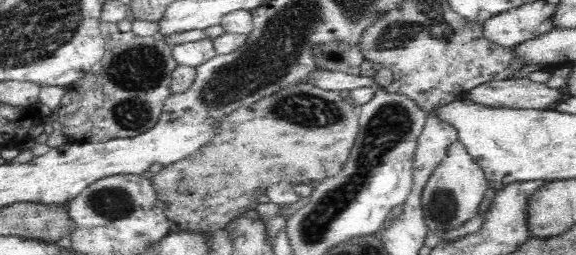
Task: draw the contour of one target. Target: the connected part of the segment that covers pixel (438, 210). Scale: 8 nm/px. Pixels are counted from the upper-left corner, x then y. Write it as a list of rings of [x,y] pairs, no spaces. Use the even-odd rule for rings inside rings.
[[[455,141],[449,144],[444,150],[444,157],[435,165],[435,168],[428,174],[423,192],[422,192],[422,209],[424,212],[425,222],[433,232],[449,231],[461,226],[470,218],[475,216],[479,203],[488,189],[488,180],[475,159],[467,152],[463,141]]]

